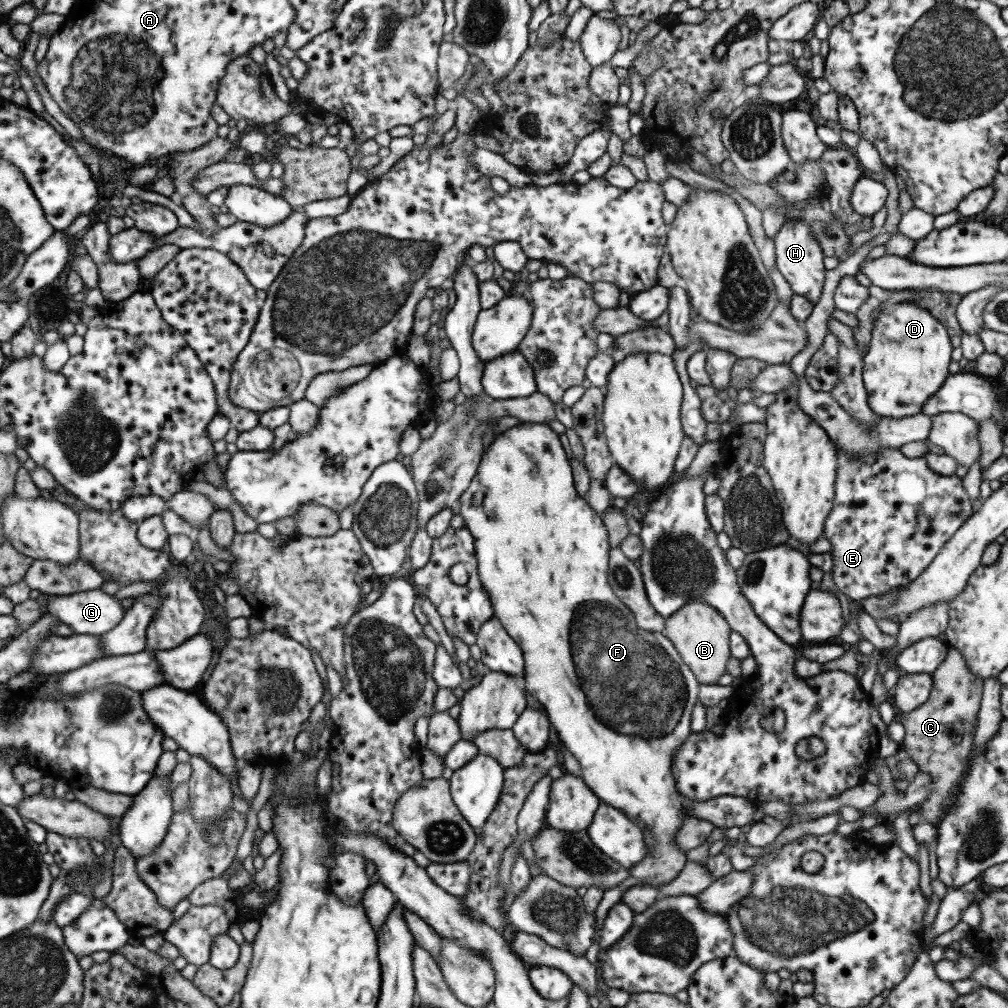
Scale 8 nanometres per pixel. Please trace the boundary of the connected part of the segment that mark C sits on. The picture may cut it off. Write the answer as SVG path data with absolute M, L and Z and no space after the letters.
M955 648L947 650L941 664L930 675L933 686L927 700L914 711L898 714L897 721L905 732L899 743L901 756L909 757L917 765L919 773L927 773L931 777L931 792L918 808L921 820L933 825L939 824L941 805L967 765L973 744L971 735L977 725L982 681L967 670L963 656Z

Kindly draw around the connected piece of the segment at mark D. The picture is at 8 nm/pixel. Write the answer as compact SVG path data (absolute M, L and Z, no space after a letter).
M909 301L883 307L872 325L868 349L862 355L862 383L867 391L867 405L873 414L901 418L922 412L925 400L939 390L949 375L947 366L952 361L950 354L953 349L945 327L927 309Z

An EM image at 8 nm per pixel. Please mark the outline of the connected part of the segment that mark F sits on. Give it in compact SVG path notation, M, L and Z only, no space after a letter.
M518 422L511 428L497 434L487 446L487 450L482 453L475 475L458 497L458 515L463 519L463 528L473 537L475 560L477 560L476 572L479 583L491 602L493 617L501 623L507 635L521 649L524 689L531 696L535 696L535 700L542 706L548 718L548 723L555 729L559 742L577 759L582 773L582 781L587 785L587 788L591 789L600 802L621 811L629 820L635 818L638 820L635 824L641 829L645 830L645 827L650 830L654 840L653 849L649 851L646 847L643 860L633 864L627 871L629 871L629 876L644 880L646 886L659 888L659 885L671 881L681 871L686 861L685 851L679 850L677 844L673 842L673 835L681 827L683 817L687 817L687 812L685 812L686 799L677 792L673 778L671 778L671 755L673 755L673 749L677 748L691 734L688 730L689 721L691 721L691 711L698 701L699 684L689 667L679 658L672 642L663 633L650 632L651 640L655 640L655 642L641 644L641 636L643 636L641 632L645 631L637 628L631 611L613 595L607 585L606 570L608 569L610 546L601 515L591 510L586 499L578 496L572 474L567 454L559 443L557 433L544 423Z

